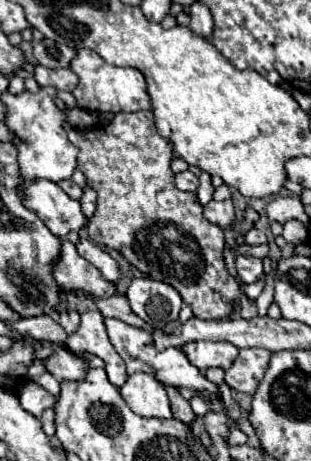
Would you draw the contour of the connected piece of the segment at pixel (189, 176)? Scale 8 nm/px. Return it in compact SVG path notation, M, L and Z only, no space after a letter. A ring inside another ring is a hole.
M191 171L177 173L177 175L175 175L175 183L177 183L177 187L179 187L181 191L191 191L191 193L195 193L197 187L199 187L199 179L197 179L197 175L193 175Z

